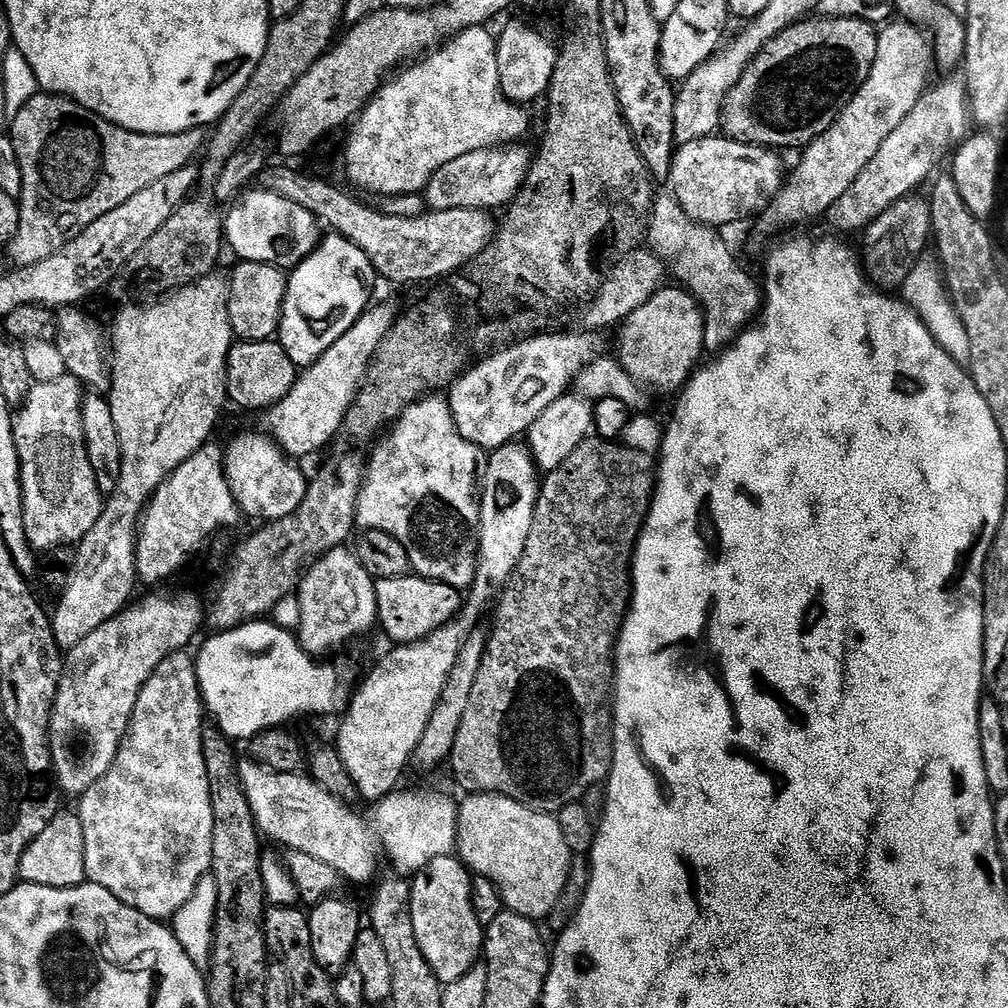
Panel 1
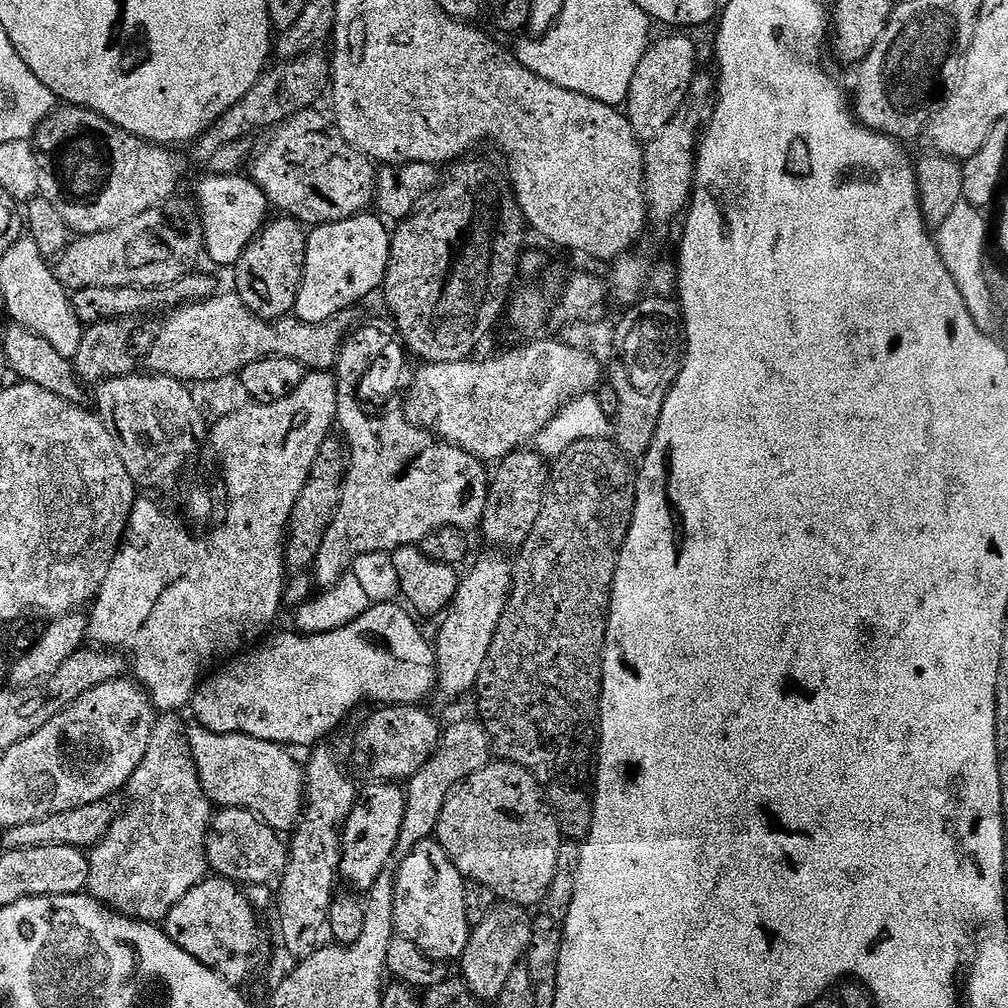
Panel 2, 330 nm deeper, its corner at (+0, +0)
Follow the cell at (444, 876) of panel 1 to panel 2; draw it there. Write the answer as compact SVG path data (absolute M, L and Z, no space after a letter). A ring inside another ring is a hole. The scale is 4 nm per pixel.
M429 838L418 842L410 850L408 856L399 861L400 869L394 875L394 928L399 935L414 941L427 956L445 962L459 961L466 950L466 942L470 925L466 914L466 877L454 866L454 862L446 854L439 840Z

